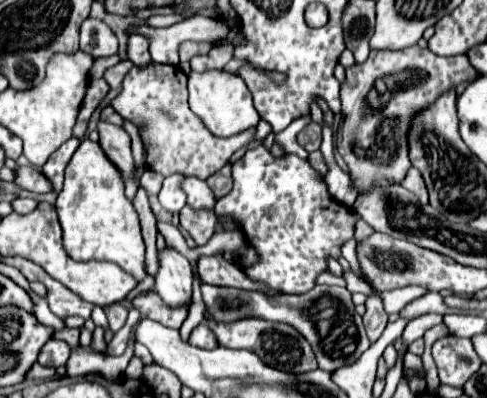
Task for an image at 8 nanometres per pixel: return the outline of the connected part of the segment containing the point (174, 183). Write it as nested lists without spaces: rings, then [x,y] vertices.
[[[172,174],[172,176],[164,178],[158,200],[170,212],[178,212],[186,204],[186,192],[182,190],[182,180],[184,180],[184,174]]]

